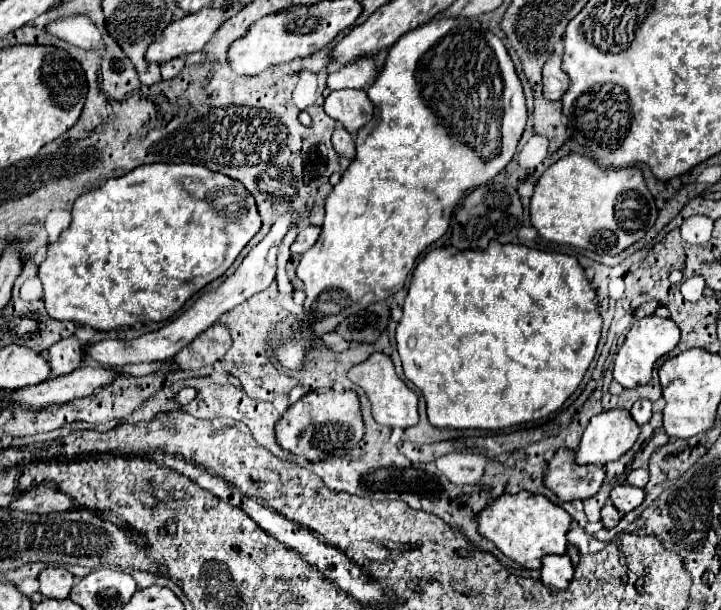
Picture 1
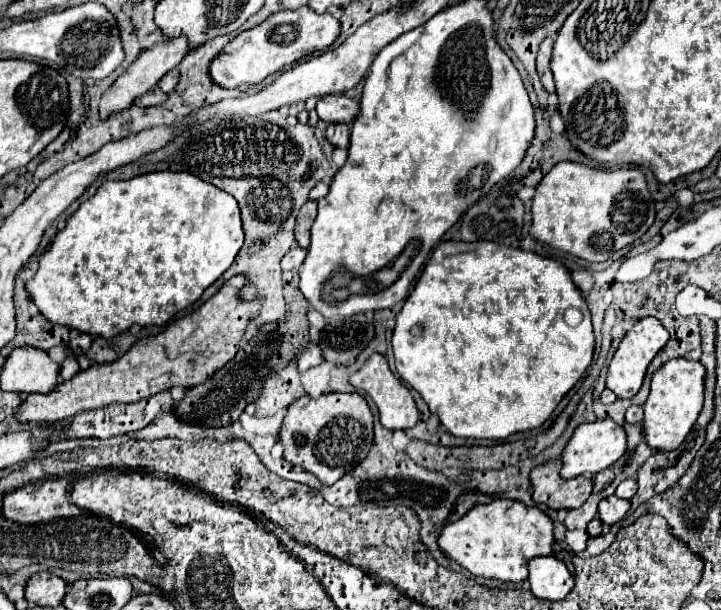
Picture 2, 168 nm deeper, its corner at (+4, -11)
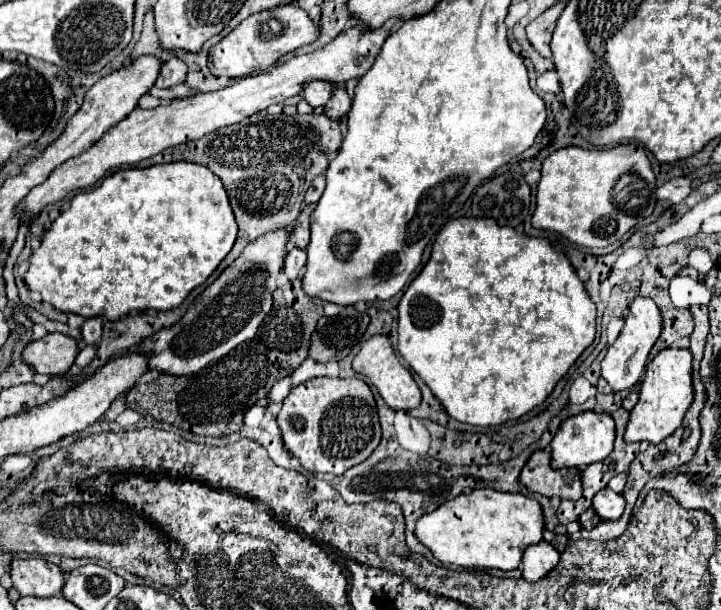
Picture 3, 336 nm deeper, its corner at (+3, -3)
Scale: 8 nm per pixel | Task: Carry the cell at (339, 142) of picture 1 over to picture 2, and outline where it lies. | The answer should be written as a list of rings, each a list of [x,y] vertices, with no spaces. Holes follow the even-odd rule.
[[[330,123],[326,129],[326,137],[336,147],[348,147],[350,143],[350,127],[342,123]]]

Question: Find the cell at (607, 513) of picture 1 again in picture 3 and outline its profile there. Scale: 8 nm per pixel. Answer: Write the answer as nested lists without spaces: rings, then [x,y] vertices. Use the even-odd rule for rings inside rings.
[[[589,509],[589,511],[581,513],[579,523],[581,523],[585,529],[593,529],[593,527],[597,527],[597,525],[601,523],[601,517],[599,517],[599,515],[597,515],[593,509]]]

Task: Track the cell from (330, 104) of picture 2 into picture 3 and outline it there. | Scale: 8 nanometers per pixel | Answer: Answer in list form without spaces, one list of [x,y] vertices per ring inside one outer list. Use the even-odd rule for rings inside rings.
[[[317,81],[317,83],[309,83],[309,87],[305,87],[301,95],[311,107],[325,107],[325,103],[333,97],[333,91],[335,91],[333,83]]]

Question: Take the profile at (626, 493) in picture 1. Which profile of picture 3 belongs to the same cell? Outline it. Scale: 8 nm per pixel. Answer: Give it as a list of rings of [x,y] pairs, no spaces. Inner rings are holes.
[[[605,487],[593,497],[593,509],[601,519],[619,519],[625,509],[625,497]]]

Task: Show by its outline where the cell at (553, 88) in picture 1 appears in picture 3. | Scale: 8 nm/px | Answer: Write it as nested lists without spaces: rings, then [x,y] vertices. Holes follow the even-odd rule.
[[[557,3],[557,7],[551,7],[549,11],[545,11],[543,15],[539,15],[535,21],[531,21],[527,25],[527,39],[531,41],[531,45],[535,47],[535,51],[541,57],[551,57],[551,49],[549,49],[549,41],[555,29],[555,23],[563,11],[565,3]]]

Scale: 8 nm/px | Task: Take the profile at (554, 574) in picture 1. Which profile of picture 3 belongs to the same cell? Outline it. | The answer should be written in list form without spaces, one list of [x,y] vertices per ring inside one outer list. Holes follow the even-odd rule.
[[[541,541],[537,545],[531,545],[525,549],[523,555],[523,577],[527,581],[539,581],[543,579],[547,573],[551,573],[559,563],[559,551],[547,543]]]

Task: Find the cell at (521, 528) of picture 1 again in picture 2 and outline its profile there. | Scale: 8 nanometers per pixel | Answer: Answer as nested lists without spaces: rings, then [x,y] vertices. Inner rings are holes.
[[[494,499],[486,505],[474,505],[464,517],[442,527],[438,535],[438,547],[442,553],[472,575],[512,583],[528,579],[528,561],[552,555],[552,543],[552,519],[538,507],[528,507],[512,499]]]

